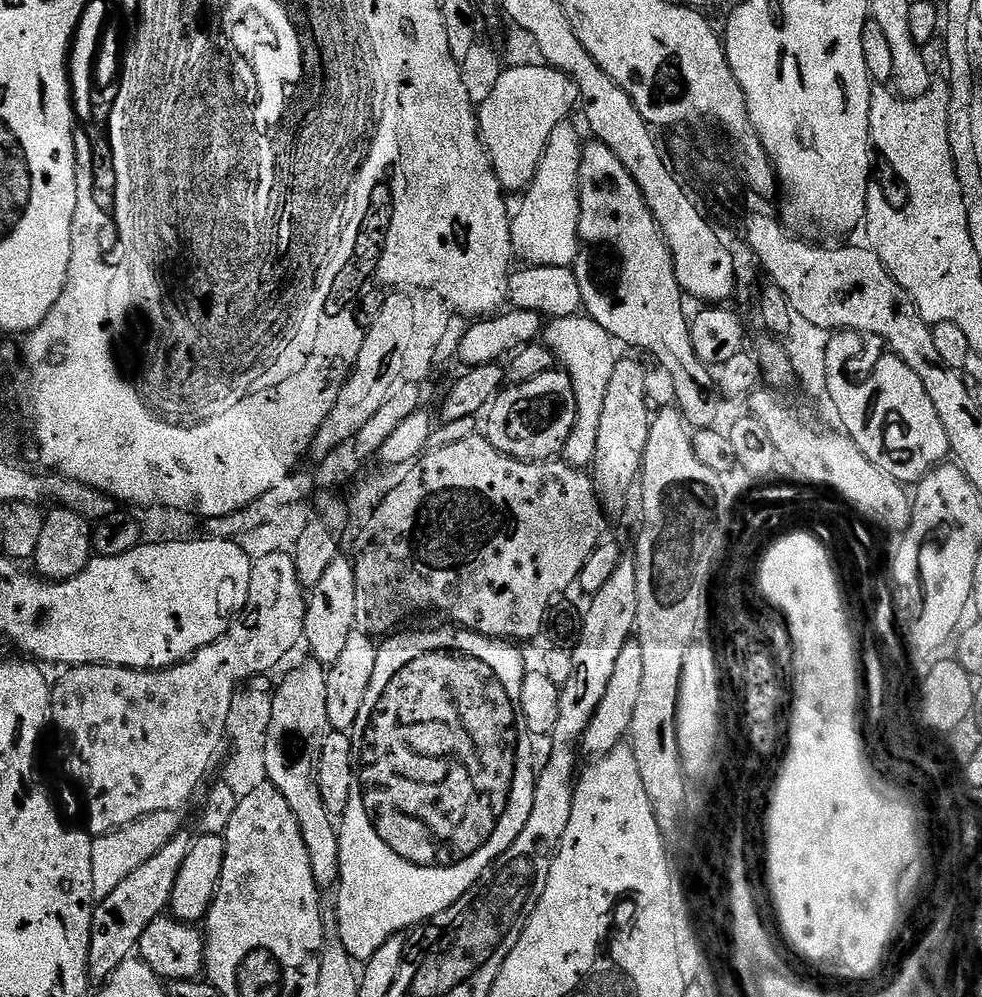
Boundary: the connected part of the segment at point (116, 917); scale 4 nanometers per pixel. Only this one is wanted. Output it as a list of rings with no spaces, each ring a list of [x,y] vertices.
[[[188,830],[179,832],[170,843],[162,846],[162,850],[158,850],[158,854],[154,854],[154,858],[150,858],[150,862],[138,866],[138,870],[134,870],[126,882],[118,882],[110,895],[95,905],[88,959],[88,970],[93,981],[107,981],[112,971],[137,951],[142,934],[150,922],[165,915],[172,903],[174,882],[182,870],[182,864],[186,862],[186,856],[190,854],[193,839],[193,833],[188,833]]]

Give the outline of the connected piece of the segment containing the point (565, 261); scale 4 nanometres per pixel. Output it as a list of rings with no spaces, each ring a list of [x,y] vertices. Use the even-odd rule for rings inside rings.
[[[571,121],[554,128],[539,160],[532,183],[523,193],[524,201],[512,216],[512,246],[517,257],[525,256],[532,266],[572,268],[579,248],[580,166],[583,141]]]

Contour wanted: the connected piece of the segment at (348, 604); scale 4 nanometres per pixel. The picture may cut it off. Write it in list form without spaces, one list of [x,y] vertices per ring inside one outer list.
[[[346,556],[336,557],[322,574],[321,581],[310,590],[307,616],[304,619],[304,642],[313,651],[313,659],[331,666],[342,654],[349,634],[355,629],[357,606],[357,583],[354,579],[354,562]]]

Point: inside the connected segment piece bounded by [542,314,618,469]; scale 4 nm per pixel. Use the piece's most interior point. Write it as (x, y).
(587, 353)

